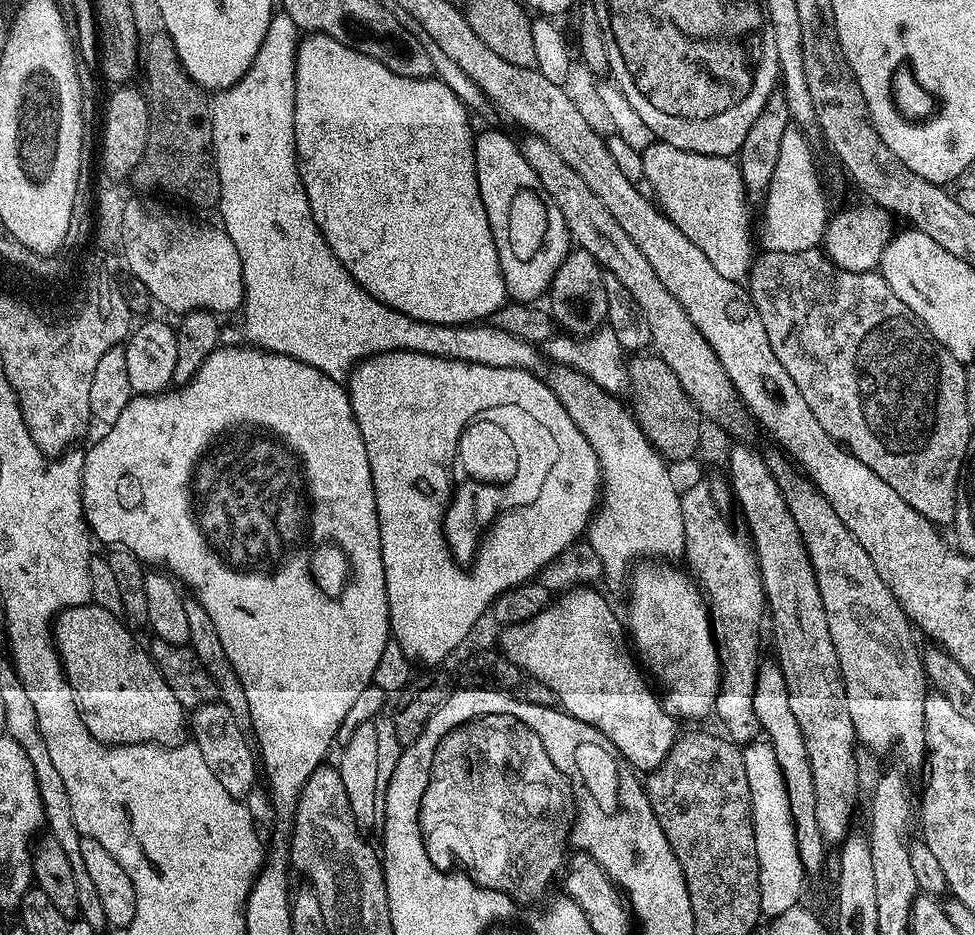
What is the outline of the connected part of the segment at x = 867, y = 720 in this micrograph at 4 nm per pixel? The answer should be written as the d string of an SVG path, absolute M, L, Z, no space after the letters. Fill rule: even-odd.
M775 451L767 453L768 469L774 482L778 482L778 490L782 490L782 498L786 498L790 514L794 514L798 534L802 534L818 578L818 594L822 594L826 626L830 626L830 638L838 654L856 739L880 756L887 752L900 756L904 752L904 732L923 733L924 703L930 695L911 620L878 574L869 554L834 514L834 506L826 502L807 476L797 471L783 451Z

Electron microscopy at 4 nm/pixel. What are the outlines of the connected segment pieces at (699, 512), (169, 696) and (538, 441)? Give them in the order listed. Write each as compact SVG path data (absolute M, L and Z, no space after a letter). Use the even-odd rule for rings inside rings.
M700 482L696 486L686 489L686 491L680 493L680 505L682 506L682 526L684 527L684 550L682 553L683 559L688 559L687 567L691 570L691 573L698 579L700 586L704 594L706 595L707 603L710 605L710 619L712 622L712 631L715 639L718 641L718 651L720 654L720 662L722 665L722 675L720 678L720 692L716 696L716 707L714 709L715 719L720 719L720 724L725 728L723 731L726 733L727 739L731 740L733 744L737 746L747 746L757 739L761 735L761 726L759 724L758 716L754 710L754 696L756 686L756 672L762 667L762 661L760 661L760 623L765 623L766 620L766 597L764 595L764 583L760 577L760 565L756 563L756 557L753 549L749 547L747 543L744 544L738 537L732 533L730 525L724 521L724 516L720 513L720 508L716 505L717 497L714 495L711 487L707 483Z
M91 602L65 608L54 621L54 643L60 653L60 664L93 738L104 744L158 744L162 748L177 748L190 736L186 709L174 698L174 690L166 686L151 655L136 644L128 644L131 635L127 623L117 613Z
M381 352L379 356L359 361L351 369L346 380L346 391L370 458L388 595L388 627L409 660L417 665L440 664L460 643L464 644L469 639L478 618L491 609L498 594L539 577L540 571L550 561L573 547L585 535L588 521L592 519L598 504L600 479L596 473L596 455L548 383L537 373L521 368L467 364L461 360L449 360L446 356L421 352Z

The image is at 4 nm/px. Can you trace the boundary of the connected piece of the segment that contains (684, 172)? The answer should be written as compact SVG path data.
M653 142L642 154L642 166L647 187L656 191L655 203L668 220L710 258L722 278L747 281L754 259L754 228L748 225L750 201L744 195L739 163L727 156L707 156Z

